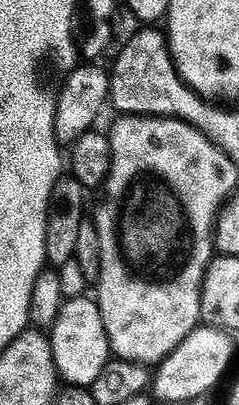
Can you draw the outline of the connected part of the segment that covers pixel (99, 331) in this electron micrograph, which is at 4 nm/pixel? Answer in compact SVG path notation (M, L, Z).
M92 296L69 298L63 304L65 306L60 311L55 311L56 319L52 322L52 330L50 329L54 364L67 385L90 388L94 380L98 380L102 368L106 368L106 364L114 357L100 304Z

